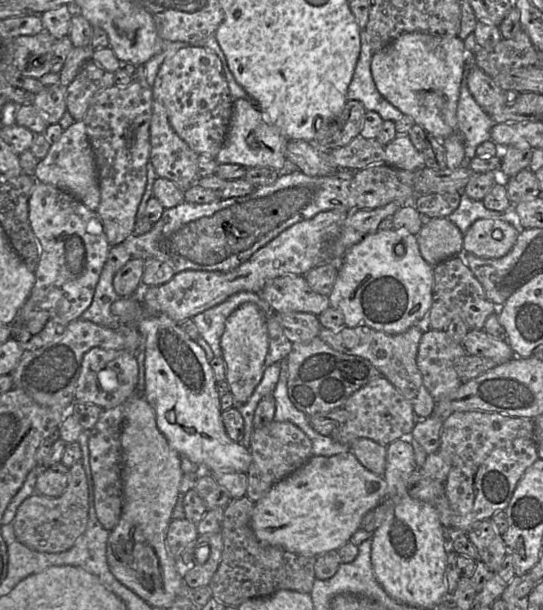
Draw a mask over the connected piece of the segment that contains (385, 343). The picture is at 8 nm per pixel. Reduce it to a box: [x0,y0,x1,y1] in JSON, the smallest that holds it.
[318,322,436,419]

